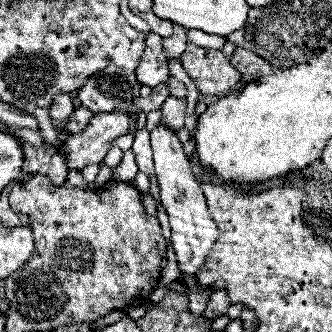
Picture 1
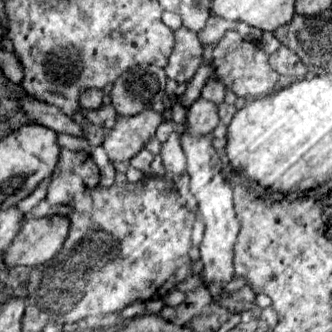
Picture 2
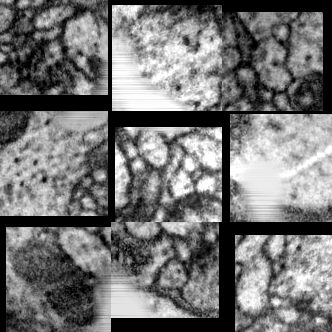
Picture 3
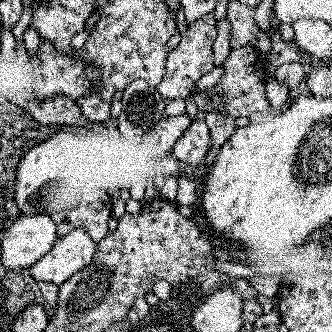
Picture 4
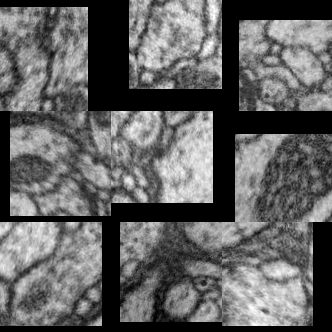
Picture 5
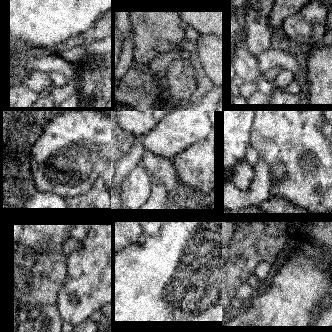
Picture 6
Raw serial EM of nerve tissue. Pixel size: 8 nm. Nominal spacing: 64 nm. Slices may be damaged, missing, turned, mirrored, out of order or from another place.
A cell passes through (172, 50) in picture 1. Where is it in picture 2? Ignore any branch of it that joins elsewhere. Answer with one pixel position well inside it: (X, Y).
(212, 35)

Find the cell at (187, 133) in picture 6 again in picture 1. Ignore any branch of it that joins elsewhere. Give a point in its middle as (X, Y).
(2, 251)

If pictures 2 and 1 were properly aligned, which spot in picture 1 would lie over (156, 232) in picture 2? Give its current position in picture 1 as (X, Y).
(128, 237)

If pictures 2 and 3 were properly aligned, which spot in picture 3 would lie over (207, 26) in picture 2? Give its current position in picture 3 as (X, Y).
(248, 41)

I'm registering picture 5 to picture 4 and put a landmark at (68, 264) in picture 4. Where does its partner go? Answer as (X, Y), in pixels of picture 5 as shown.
(20, 256)

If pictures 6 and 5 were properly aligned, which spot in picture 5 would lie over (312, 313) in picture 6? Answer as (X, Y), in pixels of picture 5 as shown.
(164, 295)

